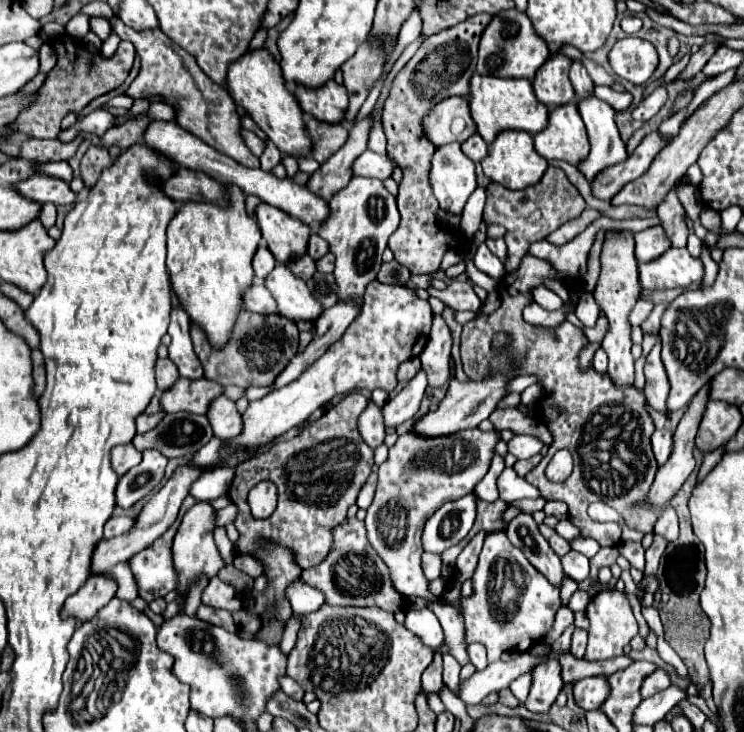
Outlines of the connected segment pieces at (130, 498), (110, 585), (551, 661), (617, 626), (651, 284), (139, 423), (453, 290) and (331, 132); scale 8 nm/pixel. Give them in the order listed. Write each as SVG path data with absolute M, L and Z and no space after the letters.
M145 450L143 462L119 478L115 490L117 506L127 510L137 500L147 496L163 480L165 466L167 466L167 458L163 454L157 454L157 450Z
M91 574L87 582L77 590L77 594L69 596L65 602L65 616L75 616L77 620L87 622L93 618L101 606L105 606L117 592L117 582L107 574Z
M547 658L545 662L537 664L531 670L531 690L527 696L525 706L531 712L547 712L551 708L551 704L555 702L555 698L559 696L561 688L563 688L563 678L561 678L561 664L557 658Z
M609 568L599 570L597 578L601 580L601 584L605 588L591 598L591 602L585 610L585 614L591 622L591 626L589 626L589 644L587 644L587 652L585 652L587 660L607 660L611 656L621 656L625 646L629 646L629 642L633 640L633 636L639 634L639 626L637 626L637 620L635 620L629 598L623 592L619 592L615 586L609 586L611 570Z
M671 248L661 258L639 264L639 280L643 288L649 290L669 290L687 288L701 282L705 268L701 258L693 258L687 248Z
M161 412L159 414L141 414L137 420L135 420L135 426L137 426L137 432L145 432L145 430L151 430L155 424L157 424L157 418L161 418Z
M453 280L444 290L438 290L432 286L428 286L426 291L430 296L435 296L442 302L445 302L445 304L447 304L449 308L453 308L455 312L457 312L457 310L477 312L477 310L481 308L479 296L473 292L473 286L467 284L467 282Z
M309 118L305 124L307 136L311 140L311 156L321 164L331 154L335 154L347 142L347 128L343 124L329 124Z

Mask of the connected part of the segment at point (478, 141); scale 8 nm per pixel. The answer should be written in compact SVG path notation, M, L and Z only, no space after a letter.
M473 134L469 140L465 140L463 144L461 144L461 148L463 148L463 152L477 164L477 162L481 162L487 154L489 154L489 146L485 144L485 140L479 136L479 134Z

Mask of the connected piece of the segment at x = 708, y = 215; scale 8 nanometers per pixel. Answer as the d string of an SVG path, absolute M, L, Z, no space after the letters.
M713 208L701 210L699 220L701 220L701 224L703 224L709 232L715 232L715 234L721 236L721 216L719 216L717 210L713 210Z

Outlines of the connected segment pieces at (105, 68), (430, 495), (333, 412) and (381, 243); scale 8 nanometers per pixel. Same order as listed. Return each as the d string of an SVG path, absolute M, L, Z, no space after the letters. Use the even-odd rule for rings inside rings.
M41 32L39 36L43 38L45 44L51 42L53 50L57 52L57 64L51 72L47 72L43 86L33 94L33 102L25 110L21 110L17 124L13 128L21 130L29 136L35 136L35 138L57 138L61 132L59 122L69 112L81 112L91 100L111 92L123 84L123 80L127 78L127 74L133 66L135 50L133 50L131 42L123 40L111 58L103 58L101 54L89 52L81 40L77 40L69 34L63 34L63 38L49 38L47 34Z
M479 428L435 438L415 434L413 430L399 436L399 440L389 448L387 460L379 466L377 492L365 518L367 538L393 572L393 586L397 586L397 590L401 590L405 596L419 596L429 600L429 610L435 612L441 622L449 654L455 656L461 666L469 662L465 650L463 614L453 604L441 604L439 596L429 592L429 580L421 570L421 534L425 522L445 502L473 492L477 482L489 470L495 442L497 432L481 432Z
M349 392L341 402L329 406L329 410L297 438L275 444L269 452L237 466L229 496L239 508L235 528L241 532L241 554L249 554L259 538L273 538L275 542L285 542L285 546L293 548L297 552L297 562L301 562L303 568L317 566L325 560L331 546L331 528L347 518L347 508L357 500L359 488L371 474L373 450L363 442L357 430L357 418L365 404L365 396ZM261 480L271 480L279 488L279 522L271 522L271 516L255 520L251 514L247 494Z
M353 176L351 182L339 190L329 202L329 216L321 222L317 234L327 240L329 250L335 254L335 284L339 302L363 304L365 286L377 278L381 254L387 248L389 236L399 228L401 216L395 196L377 178Z

